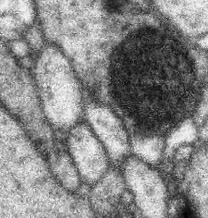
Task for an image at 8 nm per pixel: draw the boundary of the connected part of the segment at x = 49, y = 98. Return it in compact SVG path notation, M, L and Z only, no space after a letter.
M45 43L41 51L34 56L34 67L31 69L38 98L42 104L43 114L53 130L63 129L66 134L75 123L85 121L83 110L82 84L75 74L69 58L53 43Z

